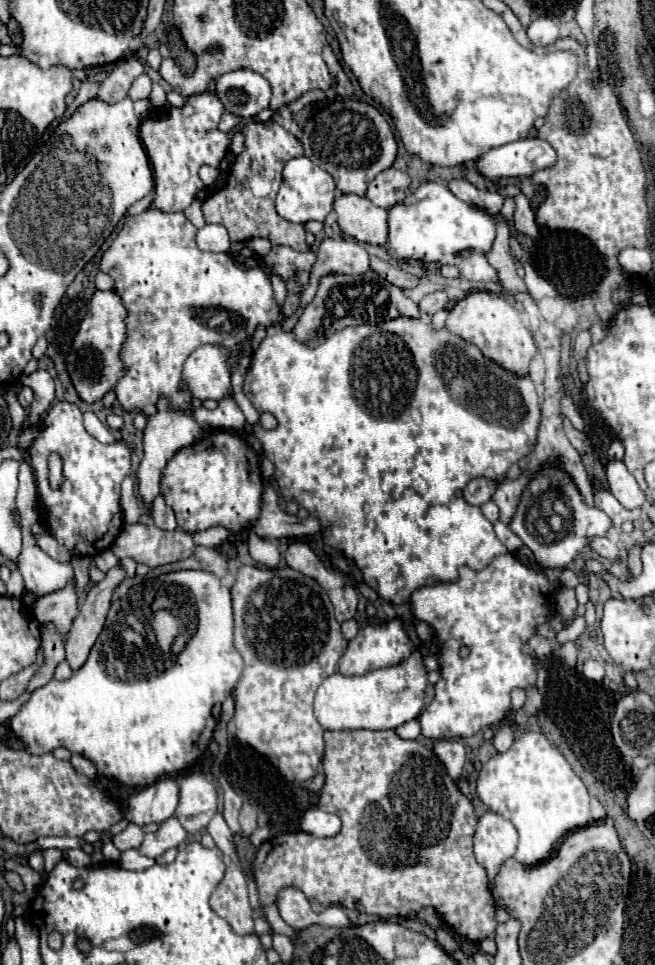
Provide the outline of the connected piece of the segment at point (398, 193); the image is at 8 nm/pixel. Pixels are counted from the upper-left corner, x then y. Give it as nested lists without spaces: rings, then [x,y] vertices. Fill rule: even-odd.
[[[384,169],[380,175],[376,175],[376,179],[368,185],[366,197],[378,205],[378,207],[394,207],[396,203],[402,203],[408,193],[410,193],[410,175],[406,171],[400,169]]]

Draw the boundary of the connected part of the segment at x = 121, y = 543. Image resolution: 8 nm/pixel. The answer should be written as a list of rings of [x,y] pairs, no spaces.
[[[124,525],[110,547],[120,559],[132,557],[136,563],[160,567],[190,557],[196,551],[194,539],[184,531],[162,531],[154,525]]]

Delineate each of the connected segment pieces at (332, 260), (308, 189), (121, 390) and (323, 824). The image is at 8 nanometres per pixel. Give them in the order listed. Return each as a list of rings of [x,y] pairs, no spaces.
[[[328,237],[328,239],[324,239],[320,243],[316,255],[318,255],[318,261],[312,267],[310,285],[302,293],[302,305],[288,321],[284,321],[284,329],[286,331],[290,331],[290,327],[294,327],[296,319],[300,317],[304,307],[314,299],[314,293],[316,293],[316,287],[318,287],[318,279],[322,275],[330,275],[330,273],[360,275],[360,273],[370,271],[368,253],[358,241],[348,241],[344,237],[340,237],[340,239],[330,239]]]
[[[308,157],[290,159],[284,165],[282,177],[284,179],[276,195],[276,211],[286,221],[292,221],[292,223],[324,221],[326,215],[334,209],[334,197],[336,197],[334,179],[324,169],[320,169],[316,163],[312,163]]]
[[[148,209],[144,211],[142,215],[136,215],[136,217],[126,217],[124,221],[124,227],[120,229],[120,233],[116,235],[116,239],[112,241],[110,249],[102,255],[102,263],[100,263],[100,271],[104,271],[106,275],[112,277],[114,281],[114,291],[118,293],[118,297],[122,299],[128,315],[124,319],[126,323],[126,339],[124,339],[124,347],[120,349],[120,359],[124,363],[124,375],[122,379],[116,383],[116,397],[120,401],[120,405],[126,409],[126,411],[142,411],[144,415],[154,415],[156,413],[156,401],[160,395],[166,395],[170,401],[172,401],[172,408],[174,410],[194,411],[194,419],[204,427],[204,429],[234,429],[234,431],[242,431],[244,425],[246,425],[246,419],[244,419],[244,413],[242,409],[238,407],[233,398],[223,398],[219,401],[219,405],[214,410],[208,410],[205,407],[194,408],[190,407],[190,399],[192,395],[188,391],[182,391],[180,389],[180,375],[182,375],[182,367],[184,367],[184,361],[186,357],[200,345],[206,345],[206,343],[214,343],[214,345],[224,345],[224,347],[232,347],[232,349],[238,349],[238,345],[252,337],[254,329],[258,325],[272,325],[272,323],[278,323],[280,321],[280,307],[276,305],[274,301],[274,293],[272,293],[272,283],[270,283],[270,275],[264,271],[264,267],[252,267],[252,269],[242,269],[234,263],[234,259],[228,255],[228,253],[206,253],[206,251],[200,251],[196,247],[196,227],[184,217],[184,213],[162,213],[158,209]]]
[[[308,809],[302,817],[302,829],[314,837],[332,837],[340,833],[340,817],[320,809]]]

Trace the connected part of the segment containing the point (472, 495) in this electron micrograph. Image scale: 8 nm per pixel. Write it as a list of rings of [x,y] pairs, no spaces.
[[[478,477],[478,479],[472,479],[466,487],[464,487],[464,499],[472,505],[482,505],[486,501],[490,501],[492,493],[496,489],[496,483],[492,479],[484,479],[484,477]]]

